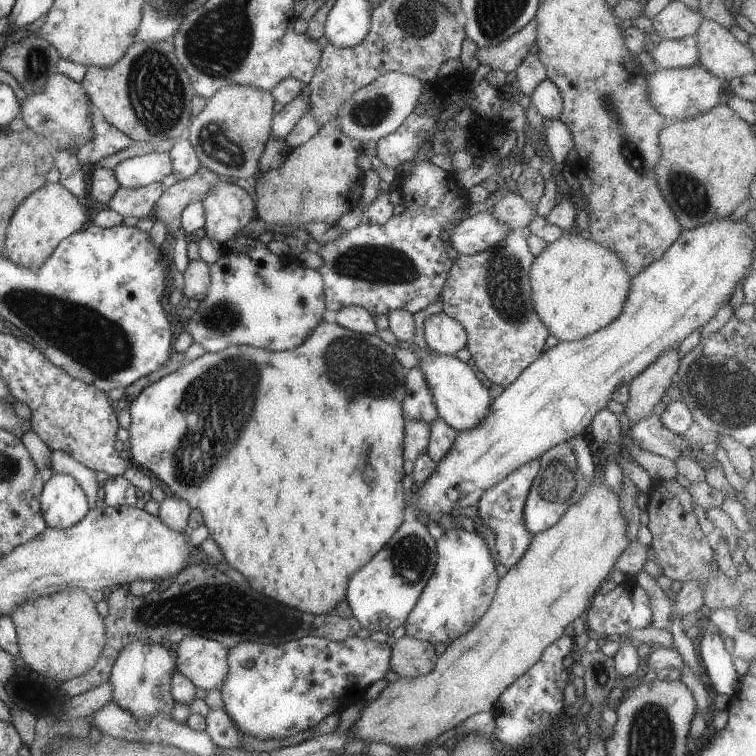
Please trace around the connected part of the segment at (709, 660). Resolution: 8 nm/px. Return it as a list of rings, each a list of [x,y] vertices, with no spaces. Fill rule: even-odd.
[[[704,632],[697,641],[699,663],[715,692],[730,697],[740,685],[740,677],[733,669],[733,656],[723,647],[720,633]]]

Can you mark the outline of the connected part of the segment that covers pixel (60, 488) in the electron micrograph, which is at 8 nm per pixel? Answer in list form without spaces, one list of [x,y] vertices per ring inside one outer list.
[[[53,473],[43,483],[39,506],[46,526],[56,529],[68,529],[89,510],[79,483],[63,473]]]

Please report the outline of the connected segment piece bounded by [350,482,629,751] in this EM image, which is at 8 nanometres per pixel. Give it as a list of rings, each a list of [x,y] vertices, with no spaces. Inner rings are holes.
[[[589,482],[584,495],[568,506],[555,524],[532,536],[523,556],[498,579],[487,610],[469,631],[446,646],[431,672],[389,681],[374,699],[365,701],[350,734],[366,743],[387,743],[399,751],[418,751],[442,732],[459,726],[467,717],[492,710],[503,689],[539,660],[543,650],[563,635],[567,624],[582,617],[595,590],[609,577],[628,542],[617,493],[609,490],[604,482]]]

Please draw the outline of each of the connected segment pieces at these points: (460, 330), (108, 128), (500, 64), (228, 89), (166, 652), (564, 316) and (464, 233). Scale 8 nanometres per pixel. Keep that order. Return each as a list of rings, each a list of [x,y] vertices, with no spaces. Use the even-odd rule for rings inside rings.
[[[443,312],[433,313],[423,323],[423,338],[428,348],[440,355],[453,356],[466,343],[465,329]]]
[[[105,119],[92,120],[92,139],[82,144],[76,151],[76,157],[80,164],[95,164],[101,158],[107,158],[111,154],[127,148],[132,140],[112,127]]]
[[[531,19],[515,34],[495,47],[478,48],[478,64],[488,64],[492,69],[508,73],[515,70],[517,65],[527,56],[536,37],[536,20]]]
[[[226,84],[214,92],[188,127],[187,140],[200,166],[225,181],[235,181],[237,178],[250,181],[254,178],[258,158],[270,137],[273,101],[270,92],[247,85]]]
[[[141,639],[127,643],[118,652],[110,670],[108,682],[112,688],[111,701],[130,712],[136,719],[147,721],[158,713],[169,717],[174,705],[170,693],[170,678],[175,656],[175,652],[168,647]]]
[[[576,232],[561,235],[557,240],[546,244],[541,253],[532,260],[528,272],[530,297],[536,315],[548,334],[559,341],[576,341],[607,326],[621,312],[630,278],[622,260],[615,253],[593,240],[583,239]]]
[[[487,210],[461,219],[449,230],[449,244],[460,255],[472,255],[500,243],[510,228]]]

